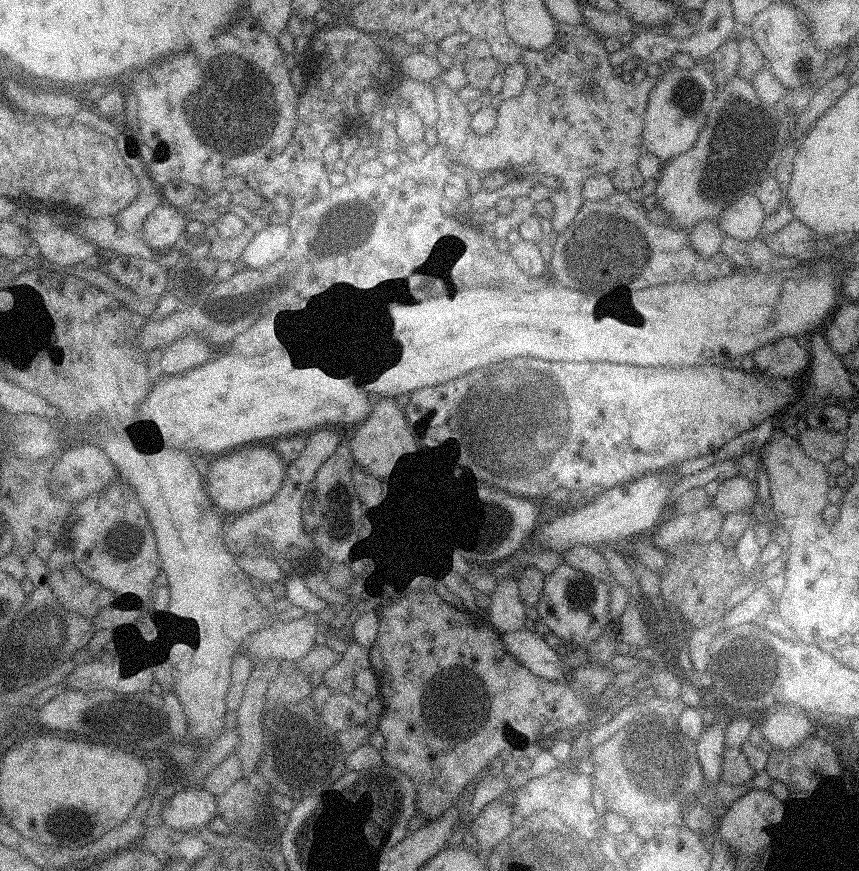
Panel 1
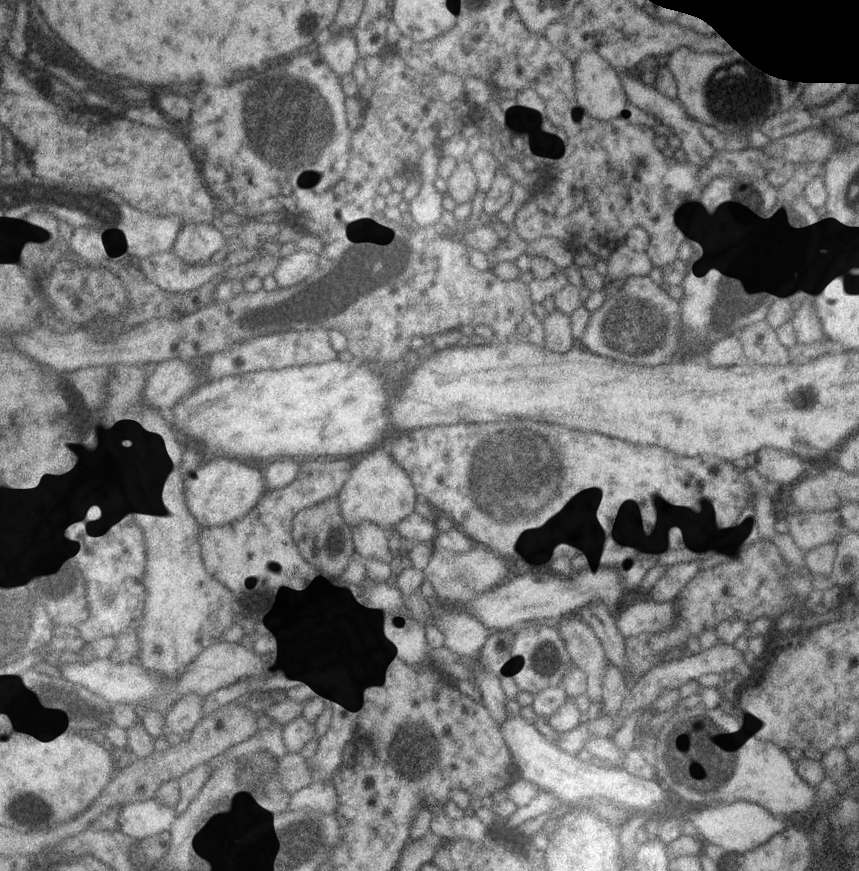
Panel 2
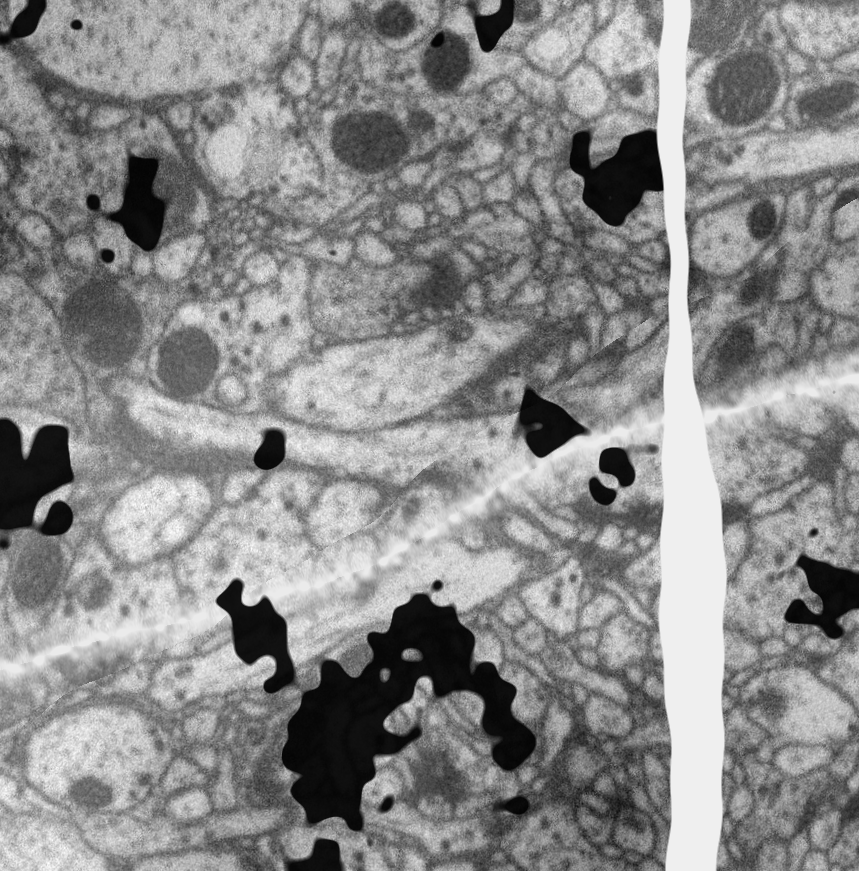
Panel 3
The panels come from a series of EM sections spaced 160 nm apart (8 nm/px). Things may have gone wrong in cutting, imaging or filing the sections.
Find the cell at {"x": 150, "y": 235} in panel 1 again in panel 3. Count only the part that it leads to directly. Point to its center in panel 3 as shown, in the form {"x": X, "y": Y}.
{"x": 176, "y": 259}

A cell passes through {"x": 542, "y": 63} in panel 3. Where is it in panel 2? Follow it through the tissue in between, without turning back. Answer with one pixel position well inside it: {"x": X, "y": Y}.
{"x": 609, "y": 21}

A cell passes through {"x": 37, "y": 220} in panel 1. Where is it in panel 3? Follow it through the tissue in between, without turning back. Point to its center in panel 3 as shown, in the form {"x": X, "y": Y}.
{"x": 80, "y": 250}

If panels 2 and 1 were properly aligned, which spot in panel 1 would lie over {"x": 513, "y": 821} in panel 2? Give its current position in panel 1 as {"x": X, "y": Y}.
{"x": 566, "y": 760}

